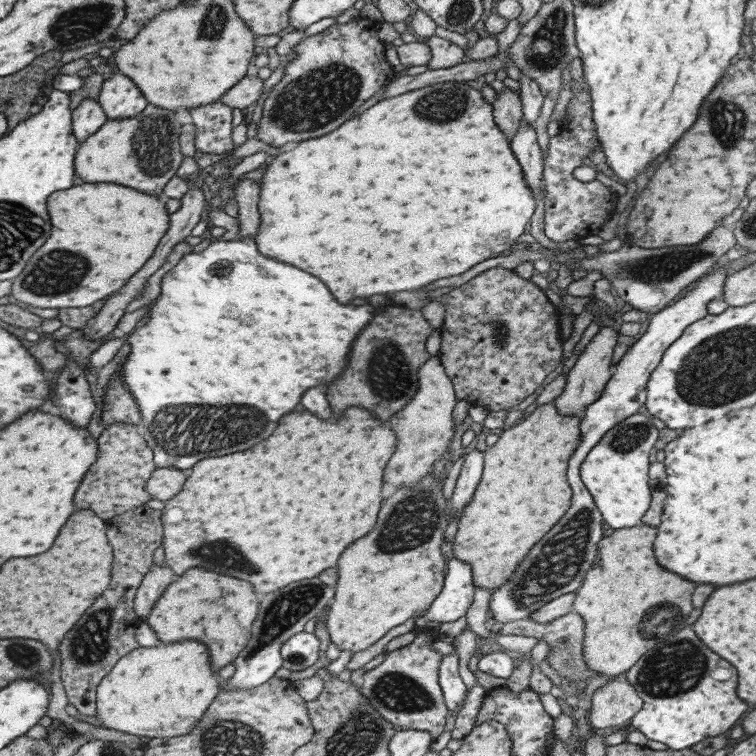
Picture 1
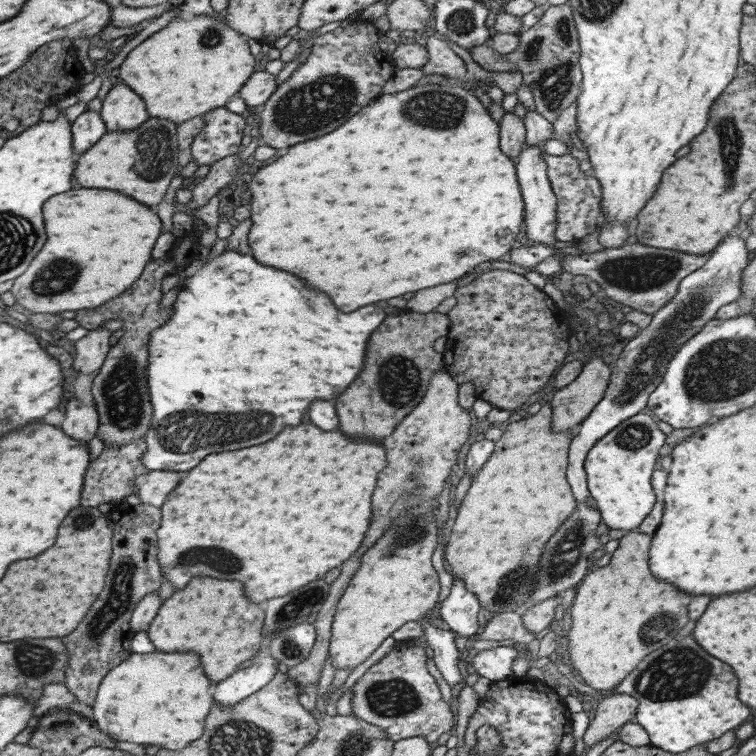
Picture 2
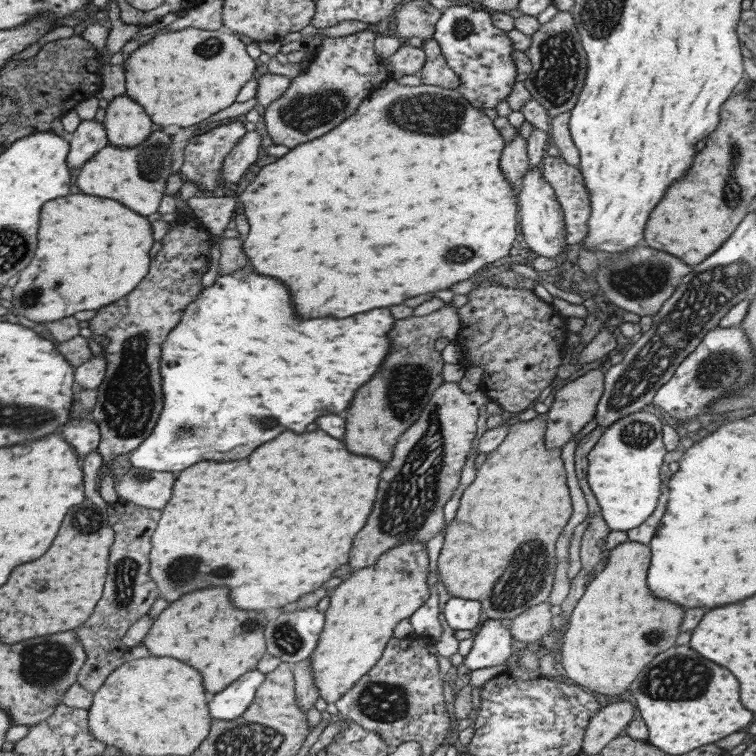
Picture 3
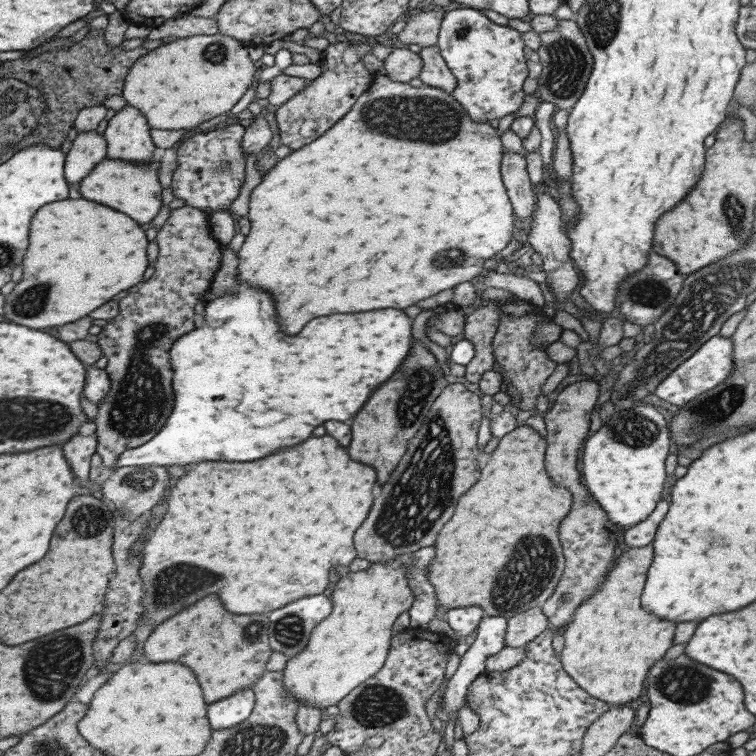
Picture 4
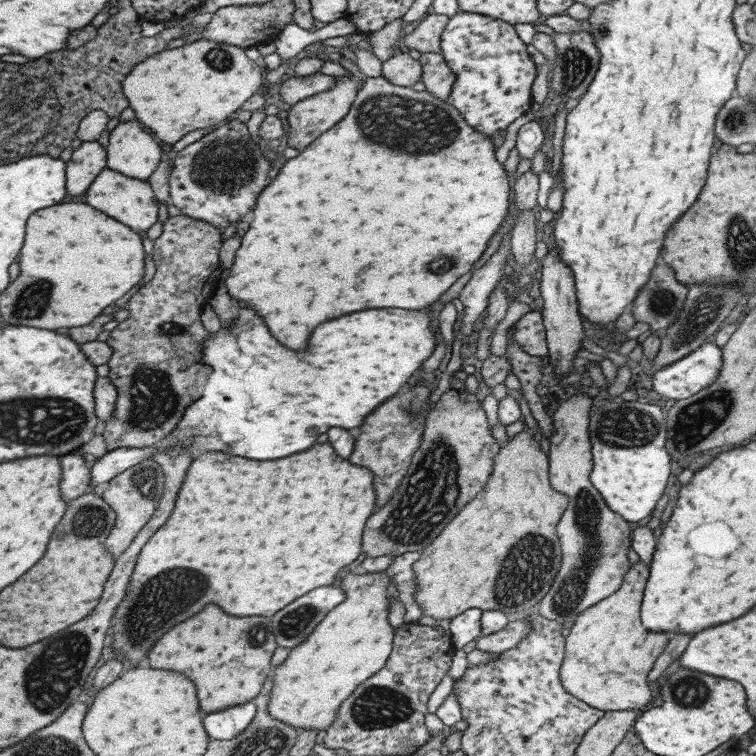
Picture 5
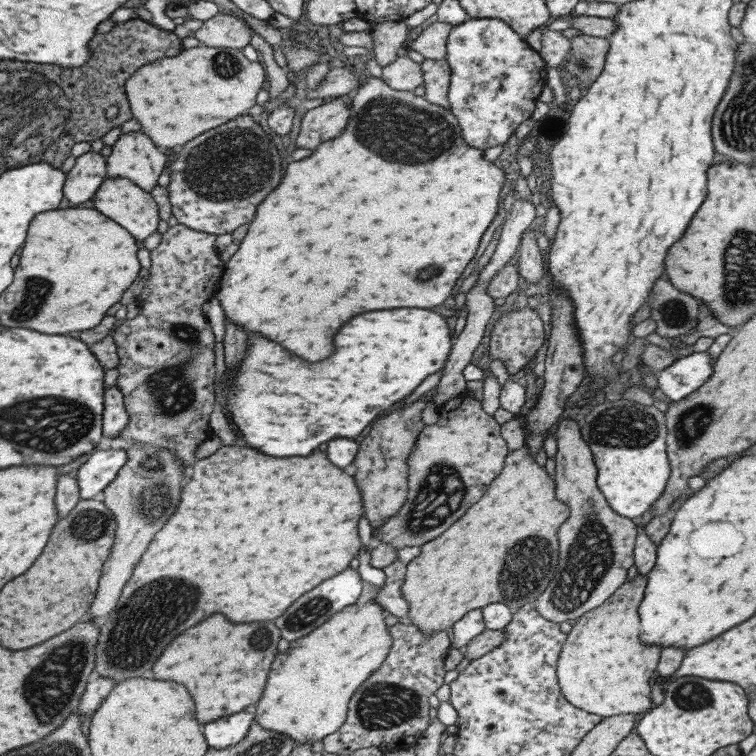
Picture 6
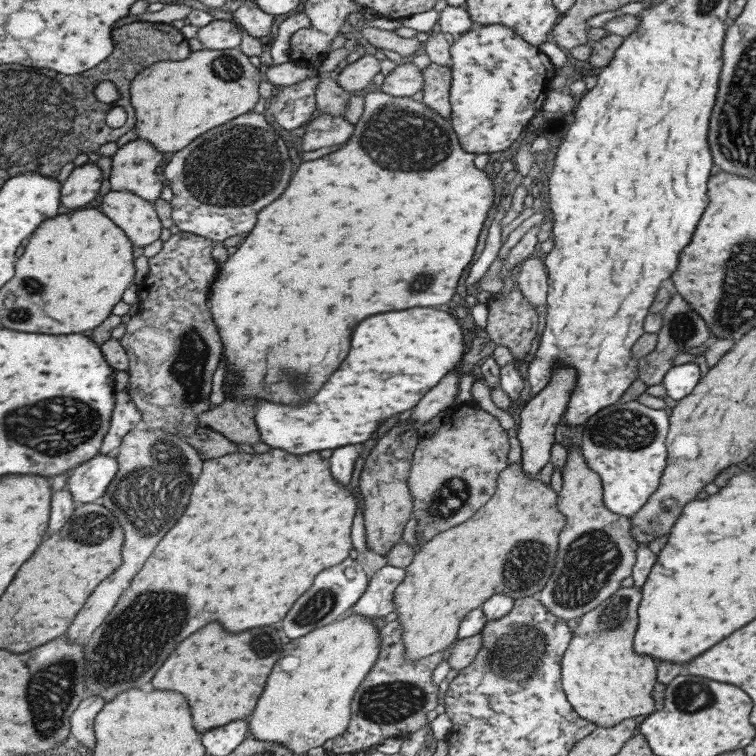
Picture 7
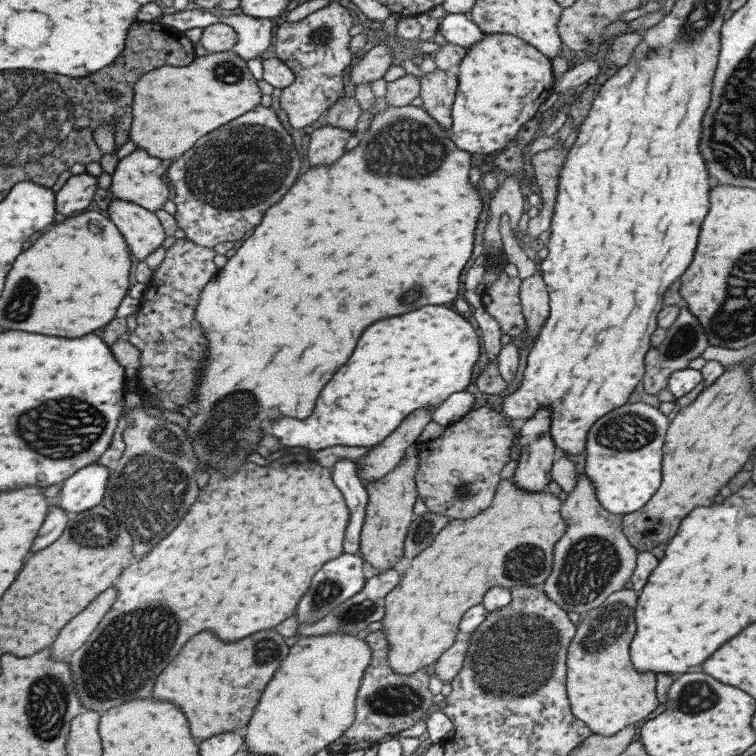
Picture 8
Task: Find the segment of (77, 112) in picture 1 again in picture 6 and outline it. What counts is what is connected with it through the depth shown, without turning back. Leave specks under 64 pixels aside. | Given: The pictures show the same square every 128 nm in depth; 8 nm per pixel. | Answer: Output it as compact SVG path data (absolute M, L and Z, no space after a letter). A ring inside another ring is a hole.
M90 150L74 158L73 167L67 172L63 196L82 206L90 200L107 177L107 160L98 152Z

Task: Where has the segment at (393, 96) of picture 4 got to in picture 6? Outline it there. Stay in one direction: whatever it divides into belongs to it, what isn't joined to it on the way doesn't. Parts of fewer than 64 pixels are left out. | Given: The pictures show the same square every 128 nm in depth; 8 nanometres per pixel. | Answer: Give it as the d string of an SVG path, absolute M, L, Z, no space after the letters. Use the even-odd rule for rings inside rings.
M371 75L368 76L366 84L353 93L352 100L354 103L349 108L350 120L343 133L335 139L322 142L308 158L300 162L292 162L286 168L286 174L280 186L272 190L270 196L266 196L266 200L260 204L256 218L250 224L250 232L246 234L242 244L239 244L238 252L224 264L225 269L219 282L219 289L214 296L220 301L230 320L234 320L236 324L242 324L250 332L260 332L262 336L274 342L280 342L286 350L310 362L324 360L334 352L332 350L334 334L344 322L348 322L356 314L370 312L370 310L390 310L390 308L440 306L450 296L452 288L456 286L456 280L462 276L466 266L474 258L480 246L482 234L496 218L498 206L500 206L500 192L507 180L506 171L500 169L499 163L484 159L482 150L466 144L458 120L450 109L428 103L424 97L416 96L413 92L400 92L389 88L381 78Z

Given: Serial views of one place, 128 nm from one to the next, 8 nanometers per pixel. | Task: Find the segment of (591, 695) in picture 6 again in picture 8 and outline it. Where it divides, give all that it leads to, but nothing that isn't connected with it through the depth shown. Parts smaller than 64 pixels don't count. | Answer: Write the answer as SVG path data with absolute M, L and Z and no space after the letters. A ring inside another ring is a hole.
M623 589L608 595L598 608L587 611L580 620L575 637L567 650L567 696L571 711L577 719L597 735L612 736L619 730L633 725L634 722L647 718L658 704L656 700L656 676L654 672L636 672L630 662L630 645L636 632L635 610L638 595L634 590Z

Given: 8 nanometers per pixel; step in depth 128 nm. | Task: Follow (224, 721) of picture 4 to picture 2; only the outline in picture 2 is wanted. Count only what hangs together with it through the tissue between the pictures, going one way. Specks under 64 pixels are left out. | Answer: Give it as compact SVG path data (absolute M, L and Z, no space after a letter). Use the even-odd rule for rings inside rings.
M324 580L306 584L304 588L298 588L296 592L290 592L287 596L274 598L266 602L266 620L264 620L264 642L260 648L260 652L255 654L250 659L250 667L242 668L236 671L232 676L227 676L228 680L222 680L220 684L216 684L216 690L212 694L214 704L220 707L228 707L230 704L240 704L242 700L248 698L259 691L265 684L268 684L273 676L277 673L277 661L268 650L268 641L272 638L273 634L280 632L282 629L288 629L293 625L308 623L308 620L318 614L327 602L331 585L328 585Z

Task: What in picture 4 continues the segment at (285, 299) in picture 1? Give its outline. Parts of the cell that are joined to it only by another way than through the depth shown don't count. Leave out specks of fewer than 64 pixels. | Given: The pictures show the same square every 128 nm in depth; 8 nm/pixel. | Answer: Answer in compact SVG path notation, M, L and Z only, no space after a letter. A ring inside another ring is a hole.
M242 286L242 290L234 294L224 294L212 302L206 301L204 308L204 320L202 326L194 328L189 333L179 336L175 340L172 348L169 350L170 364L173 372L173 391L174 406L170 416L166 419L164 426L156 436L153 436L148 442L141 444L140 447L129 448L125 450L116 461L115 468L120 467L140 467L144 465L154 465L157 467L166 466L185 466L192 462L206 462L206 460L218 460L218 462L248 462L248 460L258 460L268 454L274 454L282 448L294 446L304 442L306 438L312 436L312 430L326 420L340 420L346 422L352 418L362 404L368 400L372 390L380 386L384 380L390 378L390 374L400 366L406 354L410 352L410 318L402 310L394 308L384 308L384 310L372 310L372 312L358 312L358 314L333 314L314 318L308 322L296 336L288 336L280 332L278 316L276 316L276 306L272 296L268 292Z

